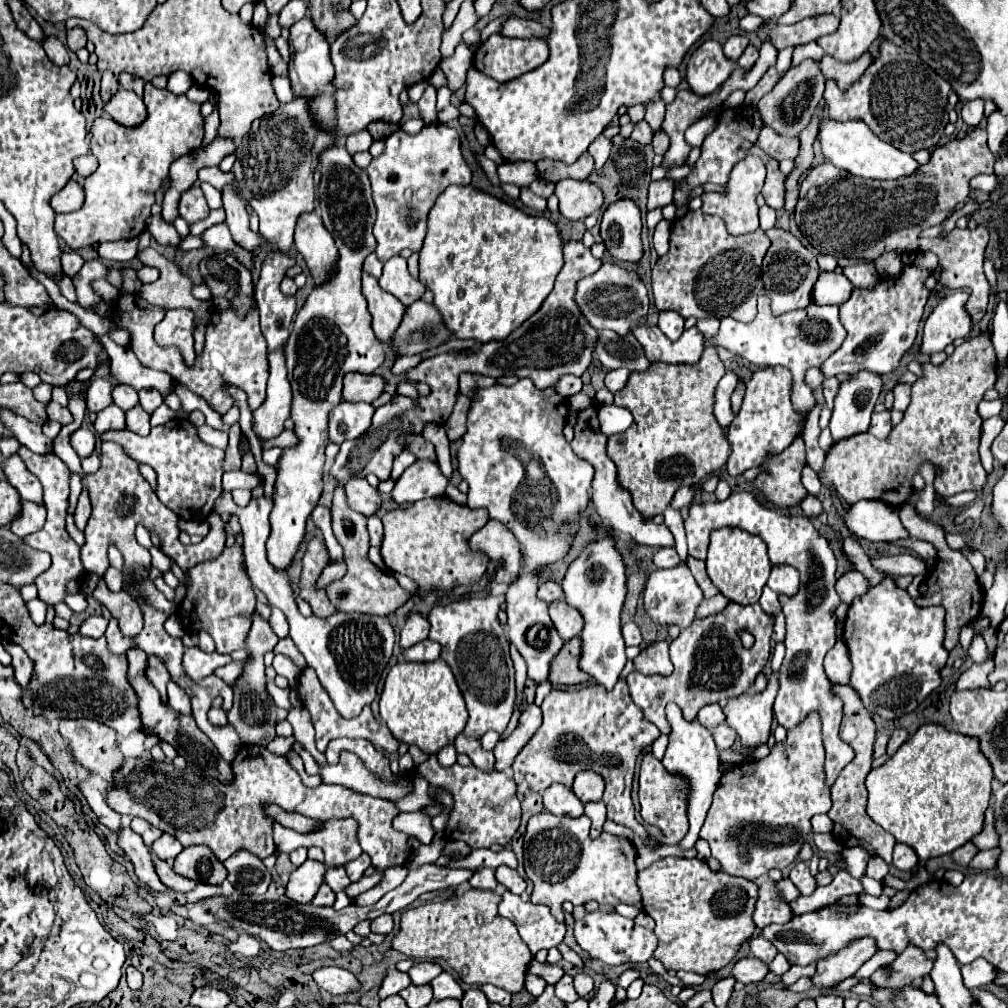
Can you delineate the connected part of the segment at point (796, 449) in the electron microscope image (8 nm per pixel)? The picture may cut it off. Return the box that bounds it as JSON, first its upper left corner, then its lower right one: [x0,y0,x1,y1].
[752,436,806,510]

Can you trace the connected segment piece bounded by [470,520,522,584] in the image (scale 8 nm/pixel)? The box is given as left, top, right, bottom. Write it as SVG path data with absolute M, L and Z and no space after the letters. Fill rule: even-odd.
M490 520L470 538L470 550L482 552L494 564L494 582L512 584L520 572L520 544L508 532L508 528L496 520Z

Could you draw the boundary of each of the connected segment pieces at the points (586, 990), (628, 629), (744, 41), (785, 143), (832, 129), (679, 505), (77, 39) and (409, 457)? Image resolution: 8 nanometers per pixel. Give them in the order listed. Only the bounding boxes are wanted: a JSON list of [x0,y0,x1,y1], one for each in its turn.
[[574,972,594,998],[622,622,642,646],[724,34,748,62],[756,126,798,160],[818,118,918,180],[670,486,694,510],[66,28,86,52],[390,451,417,480]]

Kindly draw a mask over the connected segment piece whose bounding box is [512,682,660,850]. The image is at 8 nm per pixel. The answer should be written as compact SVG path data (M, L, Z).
M618 682L612 690L604 690L598 684L568 690L554 688L540 708L544 722L512 764L516 784L526 784L532 792L542 794L554 782L570 788L578 772L594 770L606 782L602 802L608 808L608 820L630 828L634 836L642 838L646 848L656 850L660 844L634 818L630 790L636 756L644 746L650 746L660 736L660 730L656 730L656 726L652 726L652 722L648 722L642 716L642 710L632 702L626 682Z

